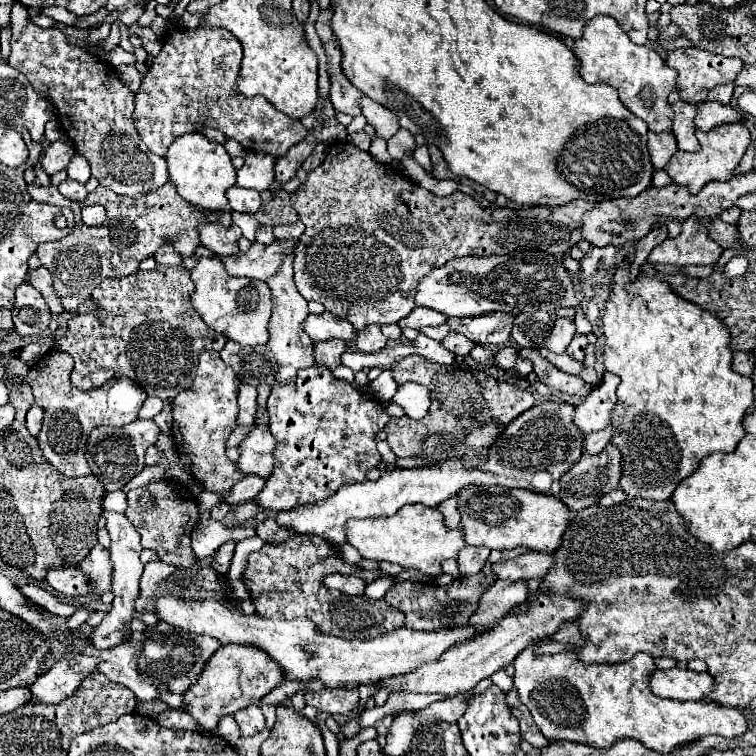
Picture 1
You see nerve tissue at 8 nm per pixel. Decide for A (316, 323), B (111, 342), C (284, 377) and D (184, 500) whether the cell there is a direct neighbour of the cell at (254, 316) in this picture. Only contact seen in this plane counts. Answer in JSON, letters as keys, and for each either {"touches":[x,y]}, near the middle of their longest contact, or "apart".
{"A":"apart","B":{"touches":[199,313]},"C":{"touches":[272,310]},"D":"apart"}

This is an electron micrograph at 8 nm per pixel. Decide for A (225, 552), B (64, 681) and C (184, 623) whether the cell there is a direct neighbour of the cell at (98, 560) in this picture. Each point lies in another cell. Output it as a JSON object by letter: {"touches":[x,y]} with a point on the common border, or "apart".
{"A":"apart","B":"apart","C":"apart"}

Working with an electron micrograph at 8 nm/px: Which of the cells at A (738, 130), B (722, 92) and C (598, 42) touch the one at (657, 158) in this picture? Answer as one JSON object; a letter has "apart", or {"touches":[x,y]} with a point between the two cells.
{"A":{"touches":[669,159]},"B":"apart","C":{"touches":[659,133]}}

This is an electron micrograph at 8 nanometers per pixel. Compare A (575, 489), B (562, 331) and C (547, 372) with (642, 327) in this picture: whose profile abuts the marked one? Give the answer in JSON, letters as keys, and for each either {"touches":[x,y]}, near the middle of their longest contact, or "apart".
{"A":{"touches":[621,461]},"B":"apart","C":"apart"}

